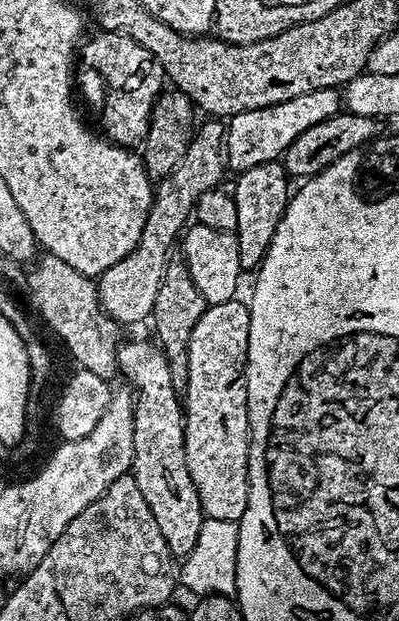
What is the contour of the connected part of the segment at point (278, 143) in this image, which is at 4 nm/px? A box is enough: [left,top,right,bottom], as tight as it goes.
[225,88,343,174]

